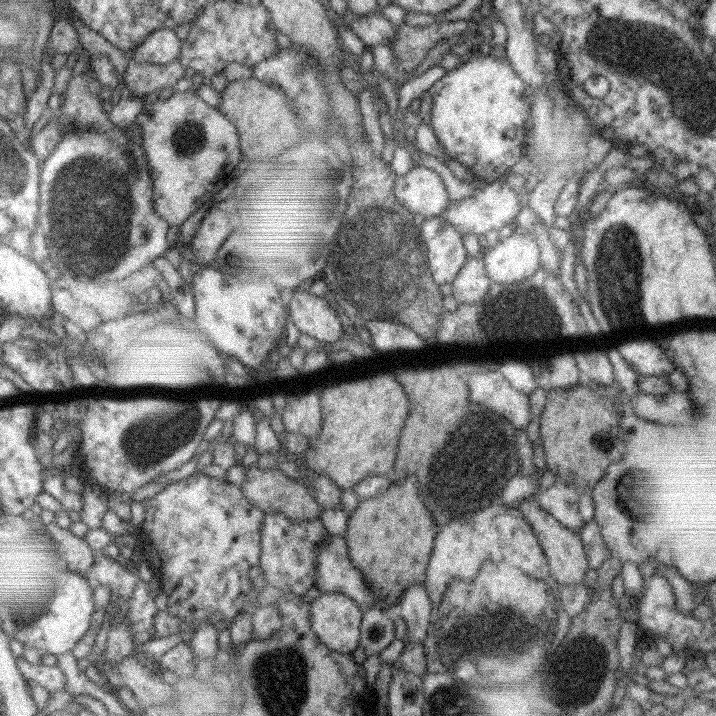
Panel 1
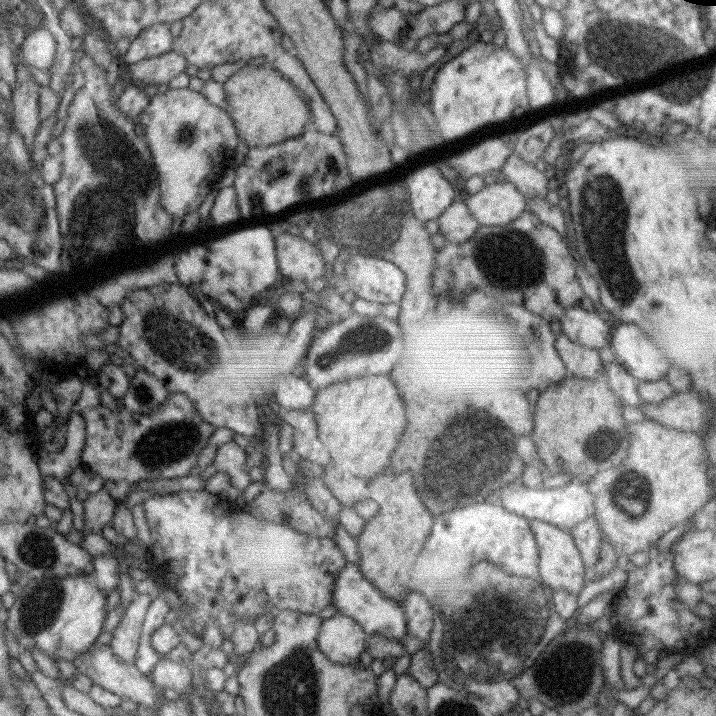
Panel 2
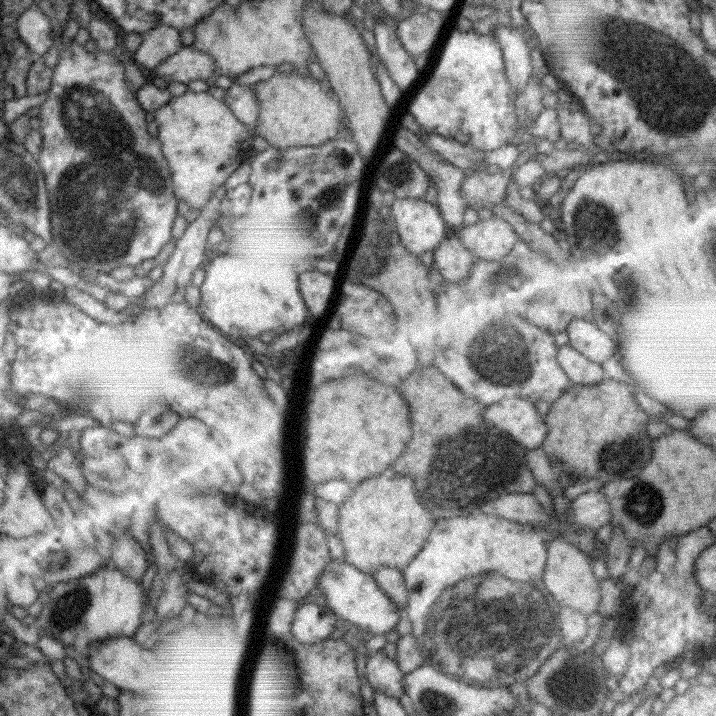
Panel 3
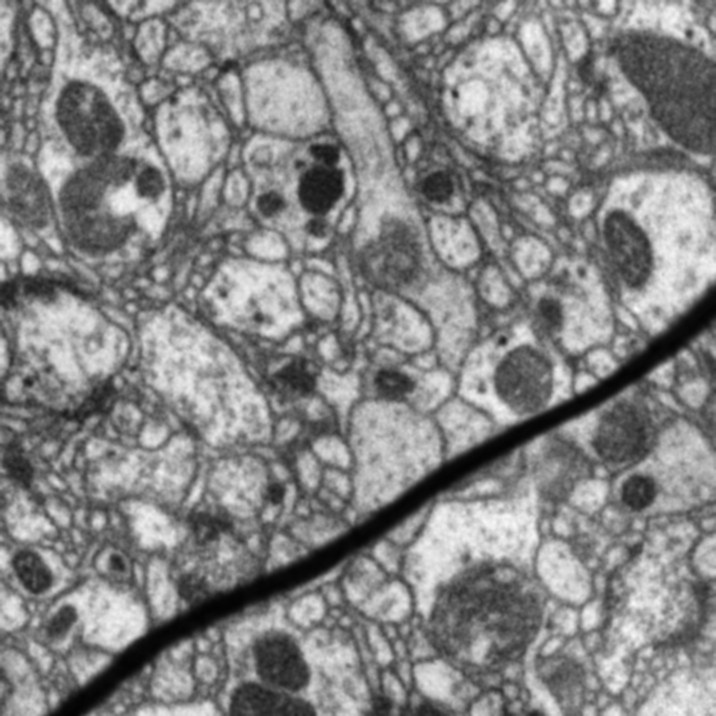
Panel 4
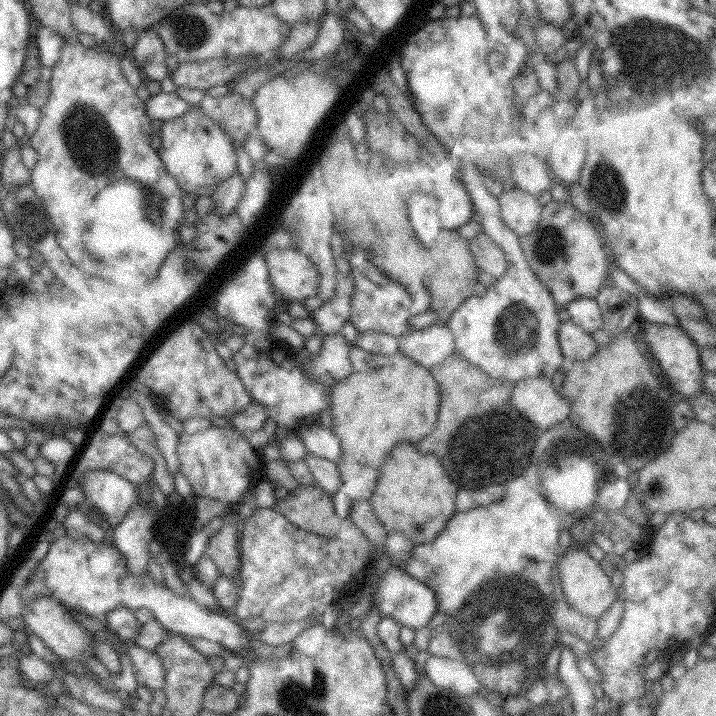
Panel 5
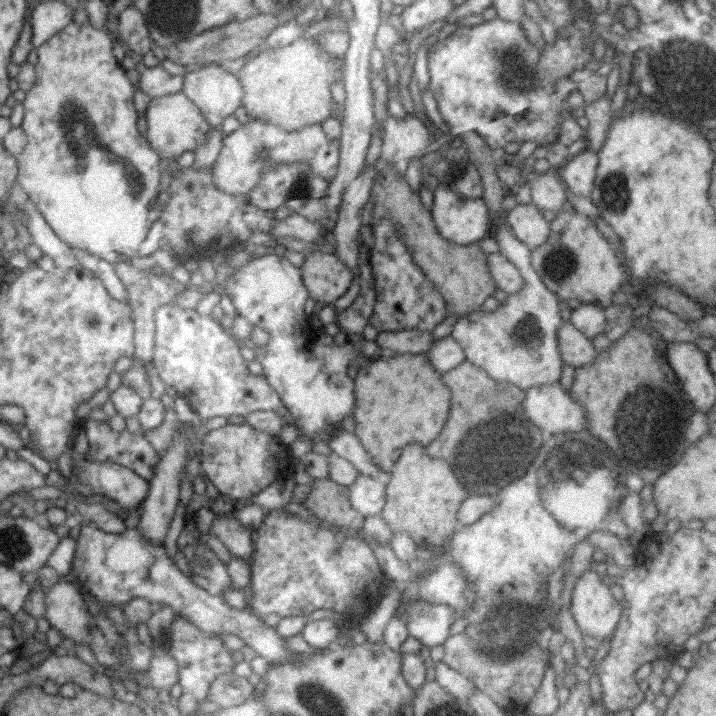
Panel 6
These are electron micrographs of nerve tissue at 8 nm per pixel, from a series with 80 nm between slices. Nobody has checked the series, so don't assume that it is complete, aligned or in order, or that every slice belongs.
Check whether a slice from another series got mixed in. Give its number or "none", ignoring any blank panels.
none

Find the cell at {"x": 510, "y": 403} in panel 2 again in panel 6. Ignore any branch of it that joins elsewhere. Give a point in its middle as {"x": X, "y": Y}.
{"x": 548, "y": 407}

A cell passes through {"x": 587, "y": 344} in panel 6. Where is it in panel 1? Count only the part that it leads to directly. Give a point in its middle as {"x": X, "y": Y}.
{"x": 595, "y": 365}

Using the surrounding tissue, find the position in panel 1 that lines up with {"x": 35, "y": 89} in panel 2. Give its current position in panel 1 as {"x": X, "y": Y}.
{"x": 22, "y": 68}

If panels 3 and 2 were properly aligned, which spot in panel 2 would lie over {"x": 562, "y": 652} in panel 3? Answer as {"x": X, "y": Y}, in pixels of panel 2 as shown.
{"x": 554, "y": 642}

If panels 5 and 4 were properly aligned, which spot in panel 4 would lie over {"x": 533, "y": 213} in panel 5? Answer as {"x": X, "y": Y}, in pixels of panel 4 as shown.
{"x": 546, "y": 253}

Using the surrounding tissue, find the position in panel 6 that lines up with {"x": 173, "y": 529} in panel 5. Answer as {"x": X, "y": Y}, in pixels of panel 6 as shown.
{"x": 192, "y": 525}

